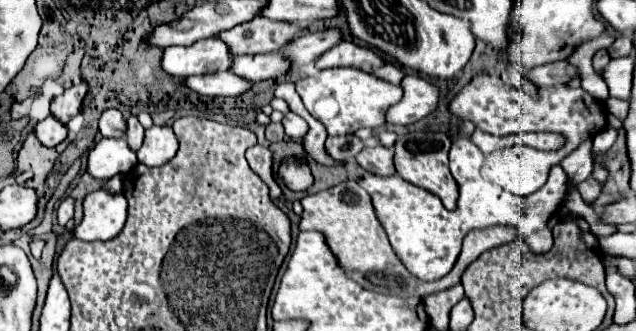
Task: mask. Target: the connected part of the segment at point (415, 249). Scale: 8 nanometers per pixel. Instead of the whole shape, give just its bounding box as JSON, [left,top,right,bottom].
[362,137,570,281]

